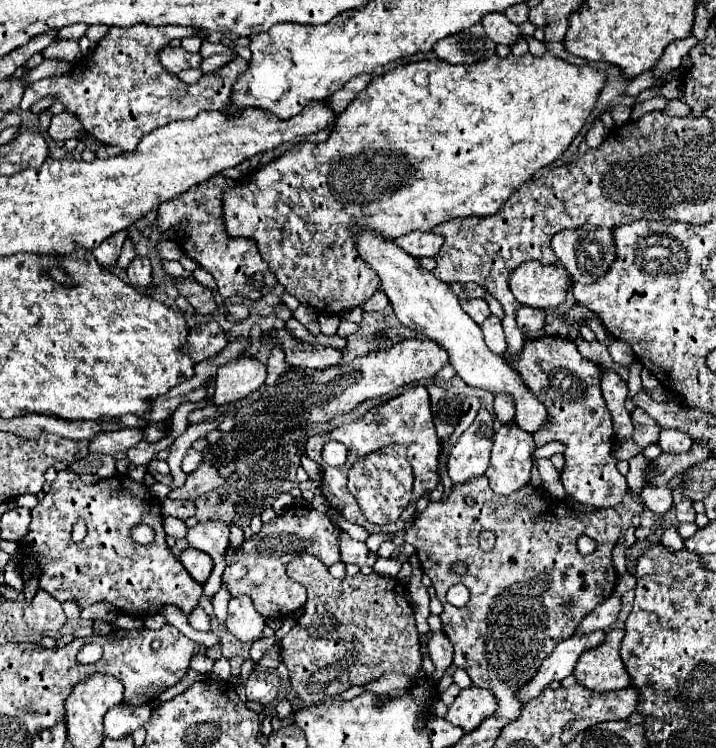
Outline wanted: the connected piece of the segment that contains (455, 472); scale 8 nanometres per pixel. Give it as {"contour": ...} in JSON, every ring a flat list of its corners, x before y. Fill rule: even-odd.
{"contour":[[480,410,476,420,460,436,448,456,448,474,454,484,482,476,490,466,490,450,494,442,494,414]]}

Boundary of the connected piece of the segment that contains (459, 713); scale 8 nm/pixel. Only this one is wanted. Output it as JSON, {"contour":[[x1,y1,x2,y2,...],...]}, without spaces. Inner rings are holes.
{"contour":[[470,686,462,690,454,704,448,708,446,720,462,726,466,732,476,730,486,718,490,718,498,708,498,700,492,690]]}

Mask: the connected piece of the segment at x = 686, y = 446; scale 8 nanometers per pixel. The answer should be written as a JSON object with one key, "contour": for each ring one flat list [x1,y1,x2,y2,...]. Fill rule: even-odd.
{"contour":[[662,430,660,432,658,446,662,448,662,452,680,454,680,452,688,452,690,450,692,440,684,432,678,432,678,430]]}

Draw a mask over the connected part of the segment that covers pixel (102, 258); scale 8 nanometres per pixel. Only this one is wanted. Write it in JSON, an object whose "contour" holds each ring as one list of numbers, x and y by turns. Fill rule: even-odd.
{"contour":[[122,230,120,234,112,234,110,238,106,238,100,246,96,246,92,252,98,260,98,264,102,268,114,268,116,266,116,260,120,258,120,252,122,252,122,246,124,246,124,240,126,240,126,230]]}

